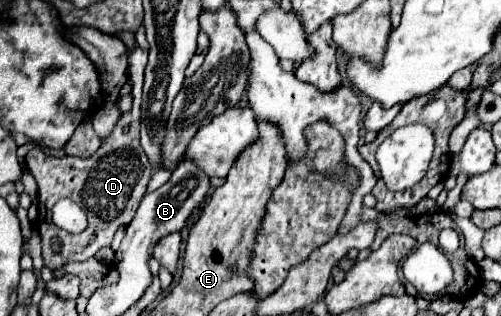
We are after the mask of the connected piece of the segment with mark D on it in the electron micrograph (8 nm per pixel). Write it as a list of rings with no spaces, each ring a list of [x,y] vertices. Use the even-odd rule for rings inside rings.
[[[135,48],[129,52],[129,80],[133,84],[133,110],[129,114],[123,114],[119,124],[129,124],[129,132],[125,134],[121,126],[113,130],[113,134],[103,140],[101,148],[91,158],[55,158],[45,156],[41,150],[31,150],[25,158],[25,164],[33,178],[37,180],[37,196],[39,196],[39,236],[43,244],[43,258],[49,268],[61,268],[67,262],[79,262],[95,256],[103,246],[109,246],[117,228],[121,224],[129,224],[135,216],[135,210],[145,194],[147,180],[151,176],[151,164],[141,148],[139,142],[139,104],[141,104],[141,86],[143,86],[143,70],[147,64],[147,52],[141,48]],[[61,198],[71,198],[77,202],[89,218],[87,228],[81,234],[69,234],[65,236],[65,230],[53,228],[49,222],[49,214],[53,204],[57,204]],[[93,232],[99,236],[93,238]],[[51,238],[61,240],[59,250],[49,250]]]

